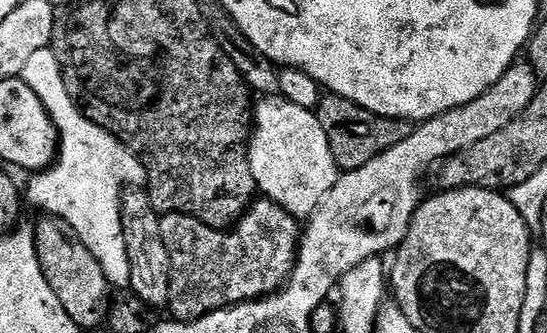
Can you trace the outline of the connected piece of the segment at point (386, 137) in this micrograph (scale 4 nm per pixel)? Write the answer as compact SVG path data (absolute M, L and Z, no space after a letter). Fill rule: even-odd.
M336 95L322 96L321 102L315 110L323 131L327 131L327 143L335 155L338 170L348 171L363 167L363 163L371 163L383 151L391 151L391 147L399 147L412 135L414 122L395 119L394 117L380 117L363 107L356 105L351 99L343 99Z

